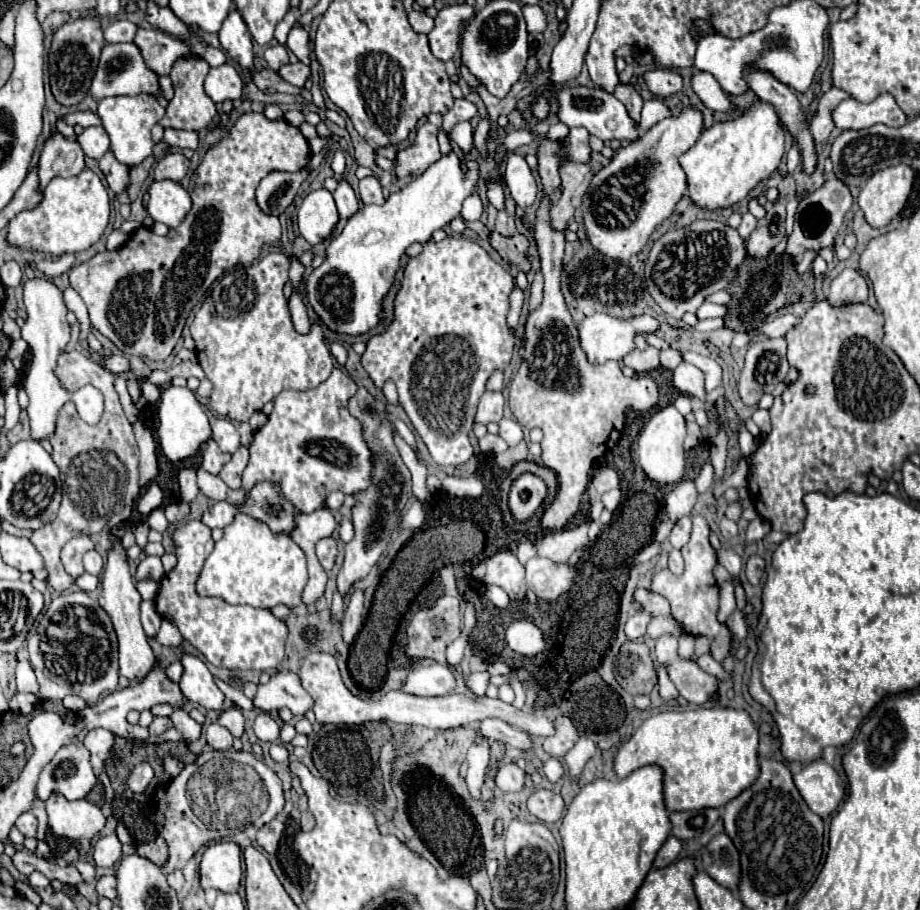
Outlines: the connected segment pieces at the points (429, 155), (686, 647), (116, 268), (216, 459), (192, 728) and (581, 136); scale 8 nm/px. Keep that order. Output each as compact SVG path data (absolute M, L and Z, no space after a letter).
M430 114L428 120L418 128L414 146L398 152L394 174L396 174L400 186L404 186L404 182L408 178L422 174L432 162L436 162L440 158L438 140L436 140L440 126L442 126L442 116Z
M680 636L680 640L678 640L678 654L680 654L680 658L690 658L692 656L692 652L694 652L694 640L690 638L690 636Z
M244 114L230 128L214 148L210 148L190 178L190 198L194 200L192 210L182 220L178 230L170 230L168 236L160 238L152 228L142 226L130 234L128 242L120 250L96 254L92 260L78 264L70 272L70 286L80 294L88 306L90 322L106 338L110 338L124 354L144 356L148 360L166 360L184 328L184 322L192 310L206 294L210 284L222 276L226 270L238 266L250 266L252 260L260 256L264 244L274 244L280 240L280 222L276 216L266 216L256 204L254 190L258 182L274 170L302 170L310 162L310 146L302 136L300 128L282 120L268 120L264 114Z
M210 438L206 442L206 448L204 448L204 460L202 460L202 468L208 470L210 474L218 474L222 470L222 466L228 462L230 454L224 454L216 442Z
M176 708L172 718L174 718L176 728L182 732L184 742L194 742L194 740L200 738L200 724L194 722L194 720L192 720L192 718L182 710L182 708Z
M572 128L568 132L568 142L560 142L560 162L590 162L590 154L592 148L588 144L588 132L584 128Z

